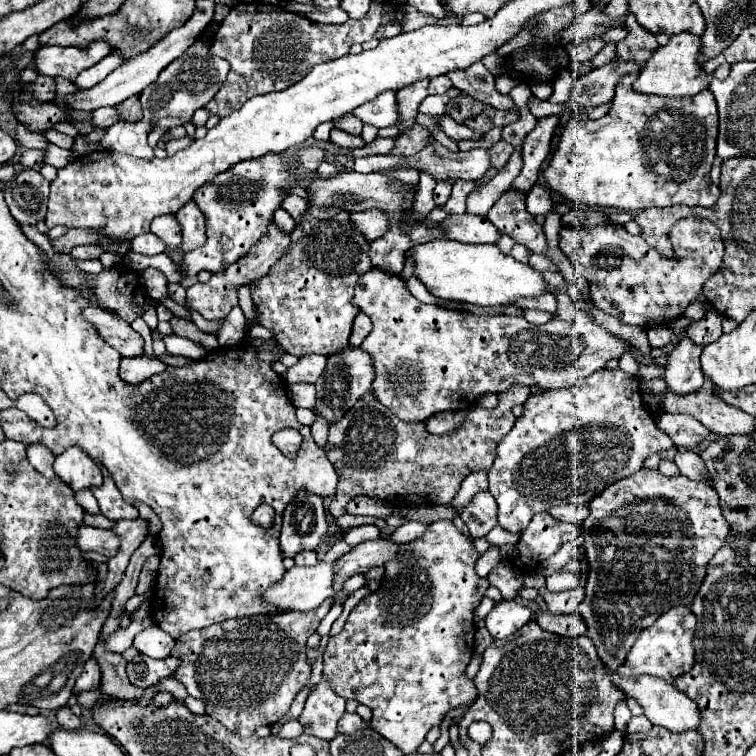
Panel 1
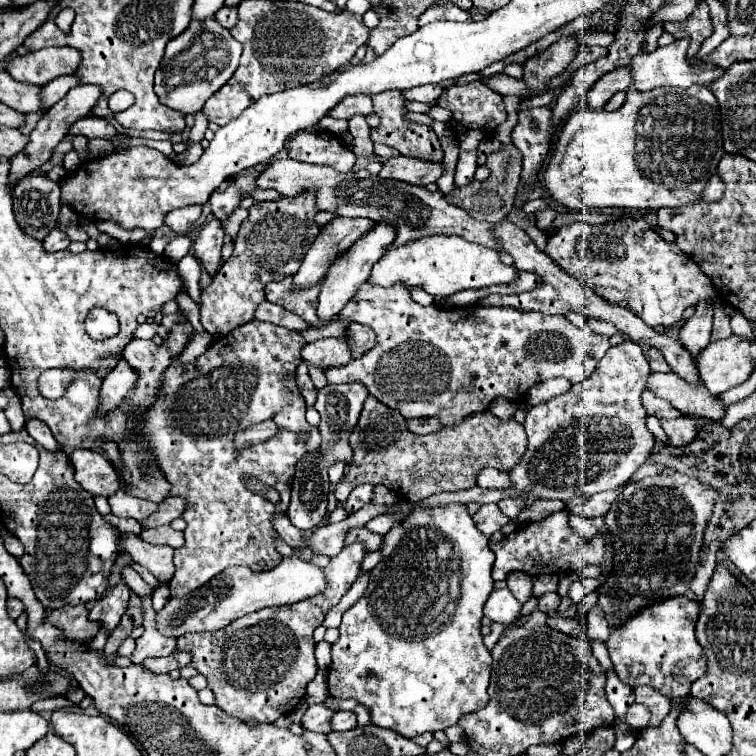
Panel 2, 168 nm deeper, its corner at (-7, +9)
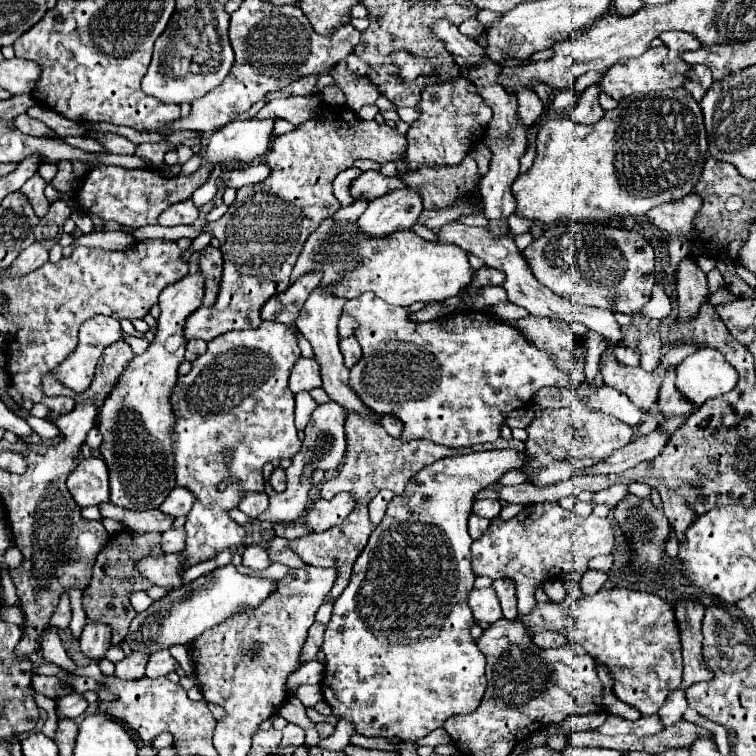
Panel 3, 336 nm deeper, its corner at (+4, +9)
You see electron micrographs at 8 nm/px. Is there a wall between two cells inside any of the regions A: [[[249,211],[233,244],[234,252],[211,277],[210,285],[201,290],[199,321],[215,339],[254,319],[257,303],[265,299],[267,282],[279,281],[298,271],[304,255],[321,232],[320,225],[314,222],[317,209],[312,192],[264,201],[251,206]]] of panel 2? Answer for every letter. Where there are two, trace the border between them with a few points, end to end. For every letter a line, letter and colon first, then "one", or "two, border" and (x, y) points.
A: one

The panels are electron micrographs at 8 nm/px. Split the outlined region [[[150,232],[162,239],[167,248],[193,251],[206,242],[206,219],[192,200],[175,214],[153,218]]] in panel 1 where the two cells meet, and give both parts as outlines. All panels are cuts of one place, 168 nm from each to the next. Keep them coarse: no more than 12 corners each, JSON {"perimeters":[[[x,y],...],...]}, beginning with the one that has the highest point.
{"perimeters":[[[192,200],[175,213],[183,253],[206,242],[206,219]],[[175,214],[153,218],[150,232],[167,248],[182,245]]]}

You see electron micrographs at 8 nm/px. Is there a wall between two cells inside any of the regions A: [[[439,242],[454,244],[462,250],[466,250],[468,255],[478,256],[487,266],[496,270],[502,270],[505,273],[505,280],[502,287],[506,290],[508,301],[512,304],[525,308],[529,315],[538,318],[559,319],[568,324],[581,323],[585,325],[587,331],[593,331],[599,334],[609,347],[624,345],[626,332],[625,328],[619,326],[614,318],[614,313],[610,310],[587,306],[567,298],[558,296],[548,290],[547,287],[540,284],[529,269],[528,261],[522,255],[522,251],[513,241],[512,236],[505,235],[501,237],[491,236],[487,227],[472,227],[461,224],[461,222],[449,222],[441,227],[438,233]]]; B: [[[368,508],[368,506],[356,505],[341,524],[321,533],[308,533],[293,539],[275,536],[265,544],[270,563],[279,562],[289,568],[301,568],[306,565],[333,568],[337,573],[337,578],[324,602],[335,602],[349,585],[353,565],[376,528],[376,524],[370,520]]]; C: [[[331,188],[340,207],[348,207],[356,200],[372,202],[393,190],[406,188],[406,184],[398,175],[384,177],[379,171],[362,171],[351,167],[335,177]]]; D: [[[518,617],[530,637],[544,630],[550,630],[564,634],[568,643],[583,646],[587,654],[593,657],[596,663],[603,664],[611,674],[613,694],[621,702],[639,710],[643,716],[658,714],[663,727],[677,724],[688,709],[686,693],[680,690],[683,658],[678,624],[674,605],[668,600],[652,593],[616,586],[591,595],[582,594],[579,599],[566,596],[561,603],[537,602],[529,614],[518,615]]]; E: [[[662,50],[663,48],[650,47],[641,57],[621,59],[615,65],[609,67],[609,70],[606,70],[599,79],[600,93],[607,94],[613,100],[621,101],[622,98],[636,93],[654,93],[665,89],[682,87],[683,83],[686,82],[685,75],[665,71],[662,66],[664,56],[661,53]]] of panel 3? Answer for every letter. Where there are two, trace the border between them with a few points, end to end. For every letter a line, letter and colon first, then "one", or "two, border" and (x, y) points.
A: one
B: two, border (288, 539), (286, 545), (306, 564)
C: two, border (363, 171), (348, 186), (348, 193), (355, 200)
D: two, border (679, 689), (674, 689), (667, 696), (658, 709), (658, 713)
E: one

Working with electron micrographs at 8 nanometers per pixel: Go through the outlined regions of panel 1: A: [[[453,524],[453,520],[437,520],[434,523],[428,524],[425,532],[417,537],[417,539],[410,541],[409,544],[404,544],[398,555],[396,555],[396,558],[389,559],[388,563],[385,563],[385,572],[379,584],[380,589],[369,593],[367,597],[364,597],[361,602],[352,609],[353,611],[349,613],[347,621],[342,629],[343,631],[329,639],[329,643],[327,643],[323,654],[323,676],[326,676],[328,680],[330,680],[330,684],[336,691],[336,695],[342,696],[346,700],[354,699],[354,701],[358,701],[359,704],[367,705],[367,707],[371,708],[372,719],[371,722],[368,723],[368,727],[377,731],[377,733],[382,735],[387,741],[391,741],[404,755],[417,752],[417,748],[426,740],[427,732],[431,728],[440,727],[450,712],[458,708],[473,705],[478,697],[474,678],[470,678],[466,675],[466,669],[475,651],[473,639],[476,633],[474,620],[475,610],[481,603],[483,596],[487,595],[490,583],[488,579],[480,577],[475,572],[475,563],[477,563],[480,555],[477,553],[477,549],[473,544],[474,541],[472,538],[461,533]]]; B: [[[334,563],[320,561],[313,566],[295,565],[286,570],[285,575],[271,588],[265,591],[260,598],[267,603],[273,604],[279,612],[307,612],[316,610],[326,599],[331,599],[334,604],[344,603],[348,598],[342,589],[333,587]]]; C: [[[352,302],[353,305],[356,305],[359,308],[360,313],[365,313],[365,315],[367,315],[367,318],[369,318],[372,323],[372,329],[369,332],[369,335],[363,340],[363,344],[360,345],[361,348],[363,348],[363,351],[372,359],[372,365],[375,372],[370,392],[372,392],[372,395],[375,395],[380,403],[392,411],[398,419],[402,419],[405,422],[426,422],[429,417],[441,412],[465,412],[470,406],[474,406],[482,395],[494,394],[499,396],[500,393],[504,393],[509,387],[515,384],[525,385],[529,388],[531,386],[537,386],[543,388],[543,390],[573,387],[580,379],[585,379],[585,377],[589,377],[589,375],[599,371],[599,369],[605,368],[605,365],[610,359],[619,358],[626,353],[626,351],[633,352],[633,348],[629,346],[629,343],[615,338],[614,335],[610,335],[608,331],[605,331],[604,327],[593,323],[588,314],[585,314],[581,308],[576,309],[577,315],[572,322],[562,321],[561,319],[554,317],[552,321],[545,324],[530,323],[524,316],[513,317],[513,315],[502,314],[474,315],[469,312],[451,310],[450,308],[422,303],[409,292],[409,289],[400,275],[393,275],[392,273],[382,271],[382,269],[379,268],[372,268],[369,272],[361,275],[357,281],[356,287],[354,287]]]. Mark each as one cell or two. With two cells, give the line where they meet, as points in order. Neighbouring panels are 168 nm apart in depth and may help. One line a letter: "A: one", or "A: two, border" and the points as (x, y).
A: one
B: one
C: one

